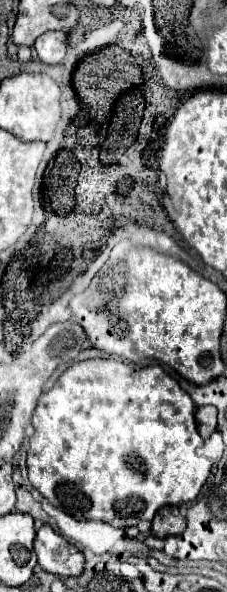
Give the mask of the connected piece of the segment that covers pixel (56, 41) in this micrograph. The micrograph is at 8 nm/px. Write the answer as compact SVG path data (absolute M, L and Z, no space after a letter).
M46 32L34 44L38 58L44 64L60 64L68 52L68 34L66 32Z

